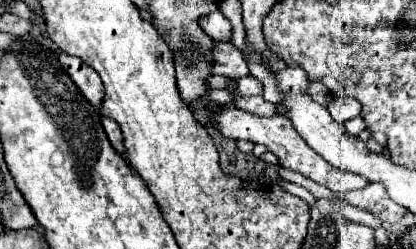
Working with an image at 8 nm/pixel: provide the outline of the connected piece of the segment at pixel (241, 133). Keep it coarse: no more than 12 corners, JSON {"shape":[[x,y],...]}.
{"shape":[[224,104],[214,126],[224,138],[264,144],[280,166],[340,198],[366,178],[318,156],[286,116],[260,118]]}

